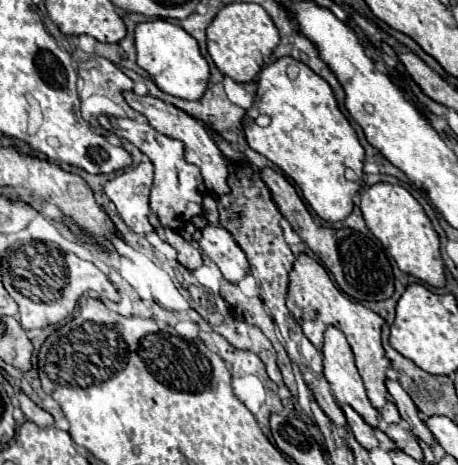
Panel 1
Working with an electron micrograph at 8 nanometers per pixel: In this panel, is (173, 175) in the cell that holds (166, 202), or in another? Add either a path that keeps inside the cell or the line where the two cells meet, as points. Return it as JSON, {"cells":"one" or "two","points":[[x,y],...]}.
{"cells":"one","points":[[166,189]]}

